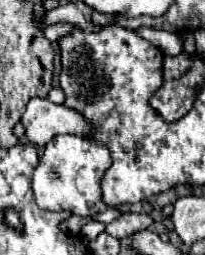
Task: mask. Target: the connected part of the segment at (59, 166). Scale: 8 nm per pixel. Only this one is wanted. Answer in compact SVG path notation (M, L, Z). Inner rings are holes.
M77 134L55 136L47 142L39 166L33 174L35 200L43 210L71 210L77 216L93 216L105 212L107 206L101 200L101 176L111 166L111 154L105 146L95 144Z

